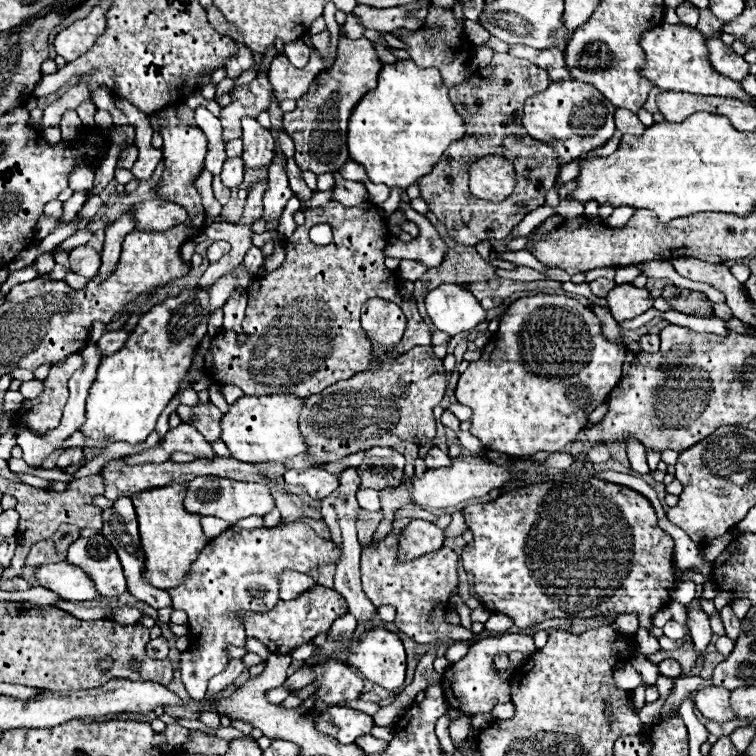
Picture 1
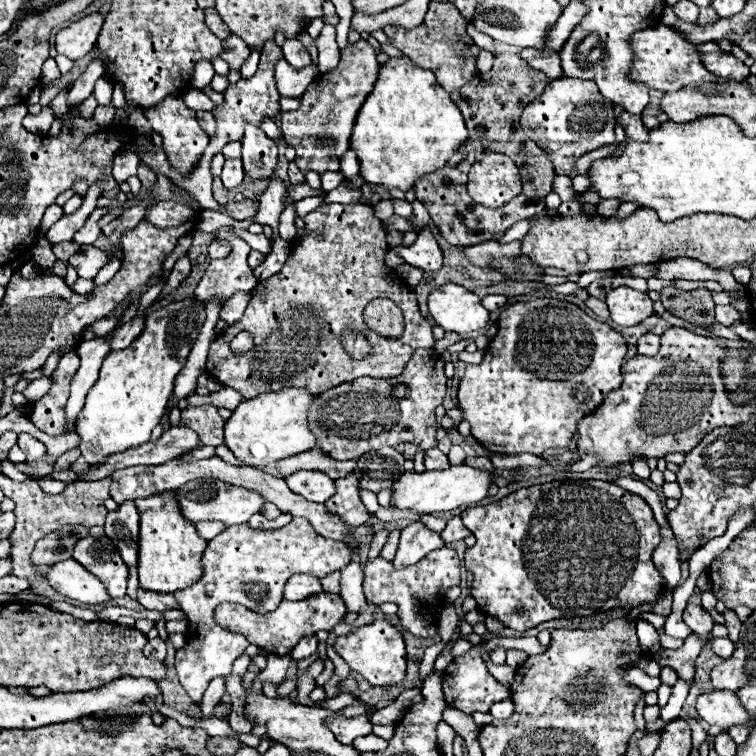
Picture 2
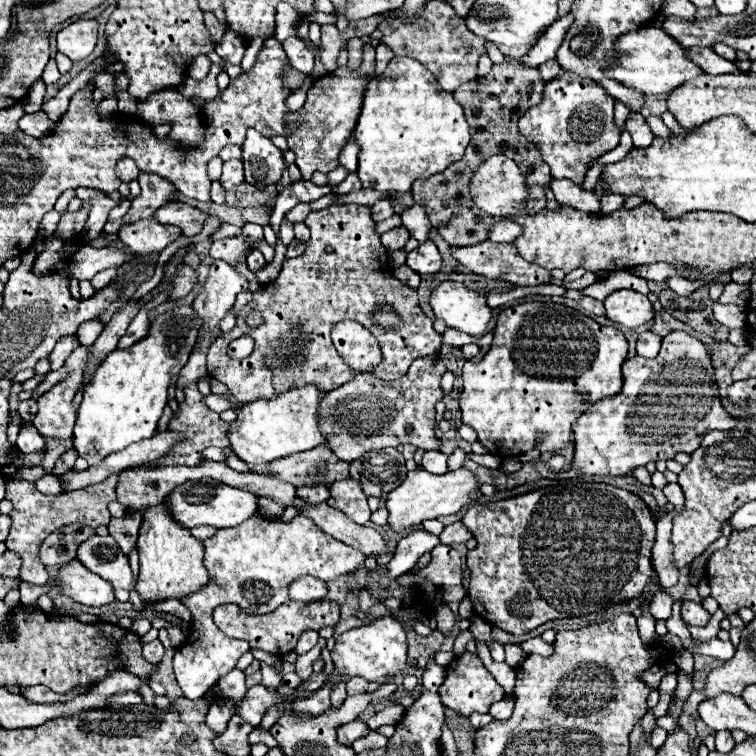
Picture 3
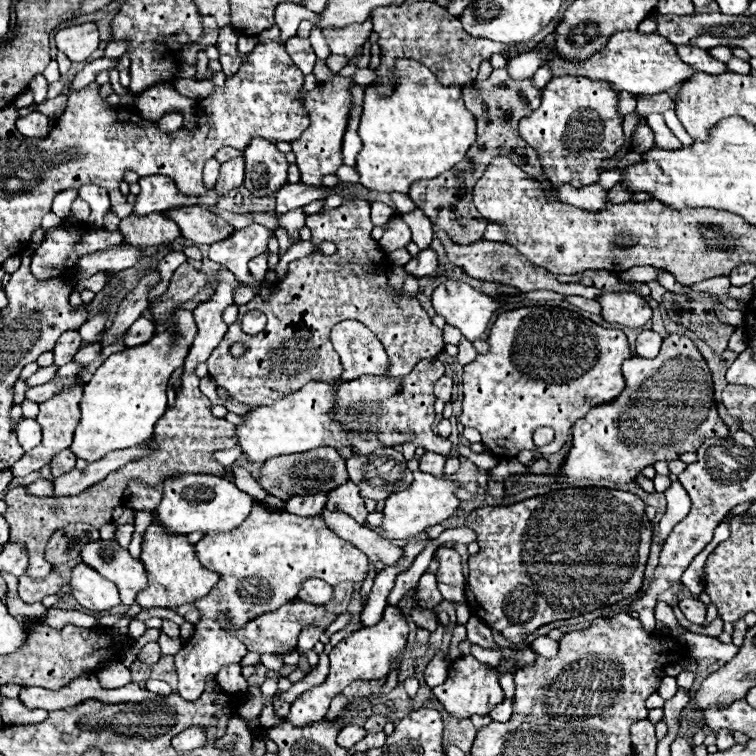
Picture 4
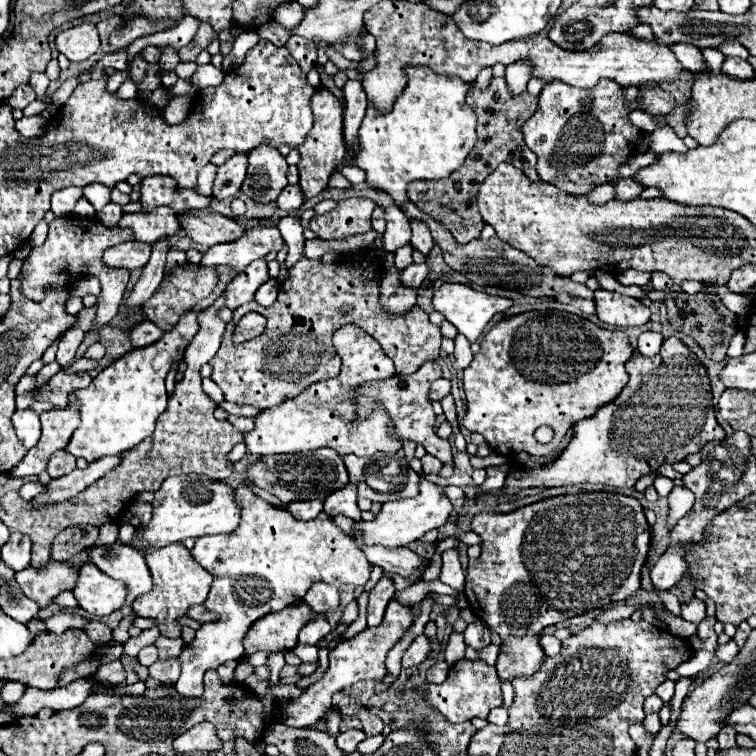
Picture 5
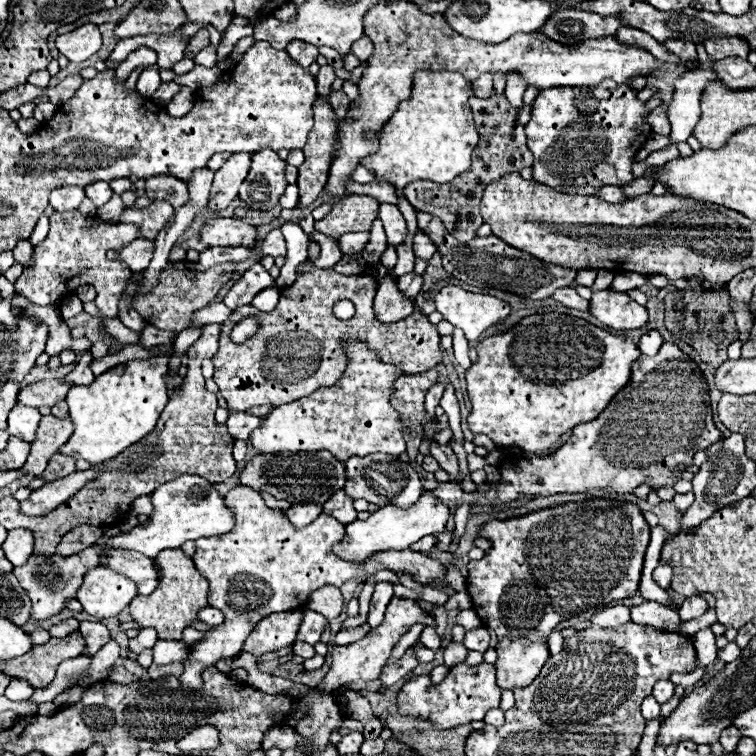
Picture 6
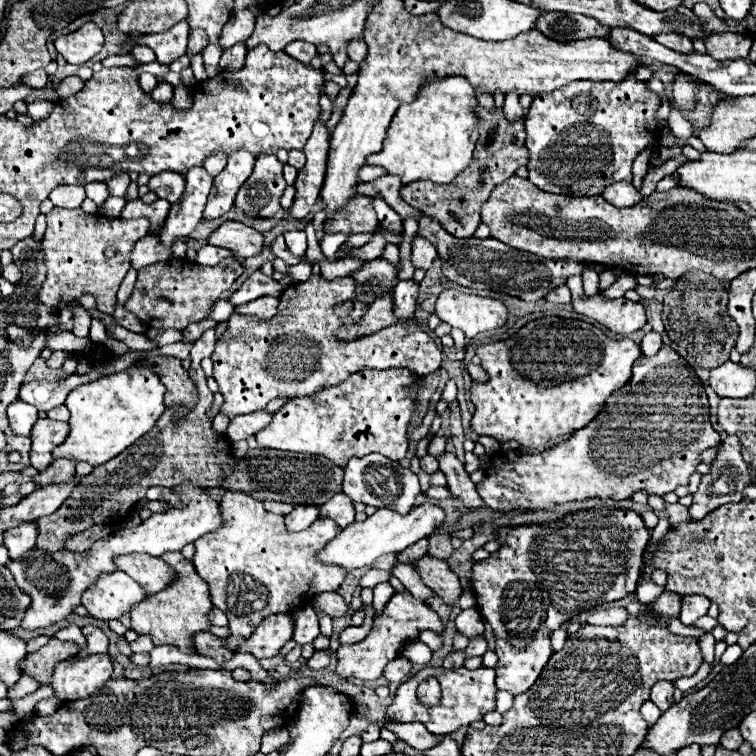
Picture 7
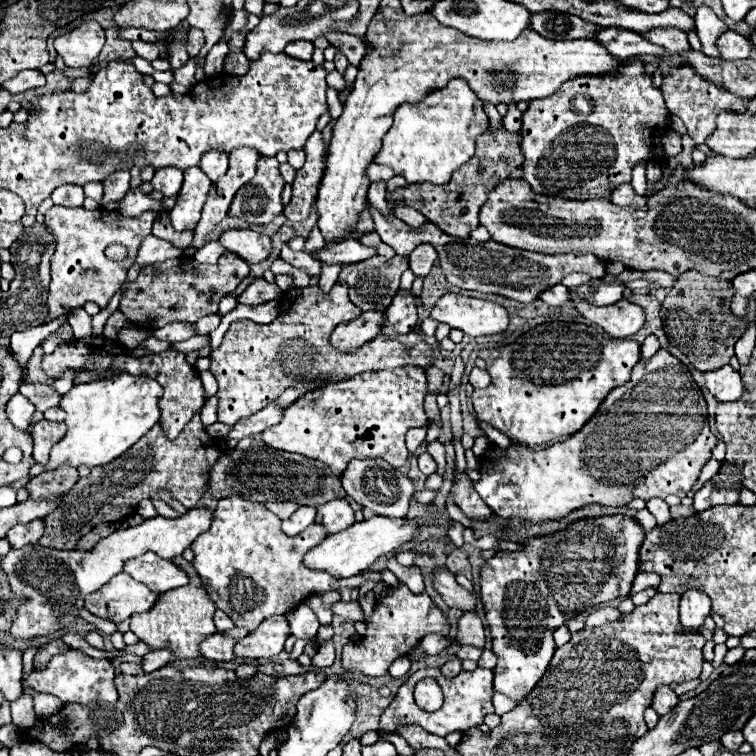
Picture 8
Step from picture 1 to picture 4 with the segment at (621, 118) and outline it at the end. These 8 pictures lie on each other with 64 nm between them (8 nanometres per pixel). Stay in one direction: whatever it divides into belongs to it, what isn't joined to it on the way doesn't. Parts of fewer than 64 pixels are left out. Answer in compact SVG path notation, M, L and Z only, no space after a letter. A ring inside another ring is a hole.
M642 118L642 122L634 128L634 134L632 134L632 150L642 152L642 150L648 150L652 146L654 146L654 134L652 134L650 126Z

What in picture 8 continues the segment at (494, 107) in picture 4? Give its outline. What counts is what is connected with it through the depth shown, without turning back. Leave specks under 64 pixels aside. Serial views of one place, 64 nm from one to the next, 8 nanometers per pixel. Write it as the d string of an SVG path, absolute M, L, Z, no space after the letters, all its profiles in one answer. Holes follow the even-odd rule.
M504 128L496 130L486 130L480 134L476 140L476 154L468 164L464 164L452 180L444 186L434 186L430 182L420 182L420 184L408 184L406 188L398 188L392 194L386 196L386 200L394 200L396 204L412 206L418 212L422 212L430 222L438 224L440 230L444 230L450 236L458 238L468 238L470 232L478 226L478 214L480 206L484 206L484 200L488 198L488 192L492 186L502 182L504 178L510 176L510 172L518 166L524 164L524 154L522 154L522 134L520 132L508 132Z

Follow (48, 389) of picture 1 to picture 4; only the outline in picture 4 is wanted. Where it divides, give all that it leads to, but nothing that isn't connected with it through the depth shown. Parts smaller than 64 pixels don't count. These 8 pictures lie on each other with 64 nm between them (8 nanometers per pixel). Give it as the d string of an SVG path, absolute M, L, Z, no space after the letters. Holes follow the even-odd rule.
M88 344L88 346L82 346L82 348L74 354L74 362L78 362L80 366L86 366L86 364L90 364L98 354L100 354L100 344ZM70 386L68 390L56 394L50 400L46 400L46 402L40 404L40 412L36 416L36 422L42 428L42 444L36 446L34 450L26 452L18 462L13 464L10 470L14 477L28 476L28 472L40 470L58 452L64 450L64 448L70 448L72 436L74 436L74 428L78 426L78 420L80 420L80 406L78 406L80 398L82 398L82 386Z

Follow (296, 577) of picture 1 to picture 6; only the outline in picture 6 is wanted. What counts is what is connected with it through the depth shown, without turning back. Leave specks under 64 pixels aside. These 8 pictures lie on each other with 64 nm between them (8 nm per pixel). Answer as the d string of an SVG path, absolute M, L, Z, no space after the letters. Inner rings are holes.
M322 586L322 588L314 590L306 602L306 606L310 610L316 610L326 618L336 618L342 612L342 604L344 604L342 594L334 586Z

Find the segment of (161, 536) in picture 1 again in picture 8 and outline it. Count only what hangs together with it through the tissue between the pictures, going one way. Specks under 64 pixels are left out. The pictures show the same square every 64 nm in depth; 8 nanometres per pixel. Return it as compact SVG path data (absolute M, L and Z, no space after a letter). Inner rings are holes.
M174 556L172 562L182 568L190 582L186 586L180 586L176 590L168 590L164 594L158 596L158 600L154 602L152 610L142 612L142 614L132 614L130 618L130 630L142 640L148 642L148 646L152 650L160 650L160 648L168 648L172 650L180 660L190 660L190 658L198 658L198 644L216 632L212 616L216 612L214 602L210 600L210 596L206 594L200 576L196 574L194 566L190 562L186 562L182 556Z

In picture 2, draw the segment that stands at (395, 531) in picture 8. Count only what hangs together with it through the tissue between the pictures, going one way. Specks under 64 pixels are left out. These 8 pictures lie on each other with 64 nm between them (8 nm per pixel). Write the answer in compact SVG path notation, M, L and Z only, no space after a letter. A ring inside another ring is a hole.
M468 464L450 466L446 470L426 470L426 472L404 472L394 488L394 508L412 508L422 514L454 510L462 504L472 504L488 496L488 488L494 478L486 470L478 470Z

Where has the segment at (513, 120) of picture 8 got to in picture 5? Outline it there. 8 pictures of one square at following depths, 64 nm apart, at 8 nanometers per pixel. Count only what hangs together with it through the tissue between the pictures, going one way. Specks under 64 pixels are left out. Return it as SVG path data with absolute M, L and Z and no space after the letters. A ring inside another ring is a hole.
M520 60L506 66L506 80L510 84L512 94L520 94L520 90L526 88L528 80L532 78L530 74L532 74L532 64L528 60Z

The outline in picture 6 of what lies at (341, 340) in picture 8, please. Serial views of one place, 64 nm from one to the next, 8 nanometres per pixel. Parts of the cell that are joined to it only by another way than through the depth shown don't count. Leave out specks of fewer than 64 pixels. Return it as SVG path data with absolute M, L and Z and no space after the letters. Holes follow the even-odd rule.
M388 274L380 280L374 298L374 310L382 322L398 322L400 318L406 318L414 312L414 300L402 296L396 286L396 278Z

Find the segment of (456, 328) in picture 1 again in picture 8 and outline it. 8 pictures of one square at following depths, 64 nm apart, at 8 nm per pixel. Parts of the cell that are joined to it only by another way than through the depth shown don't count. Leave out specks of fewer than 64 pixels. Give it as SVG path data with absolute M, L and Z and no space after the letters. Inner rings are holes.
M456 292L444 294L432 308L430 316L450 328L462 330L470 338L500 334L510 322L504 306L490 300L460 296Z

